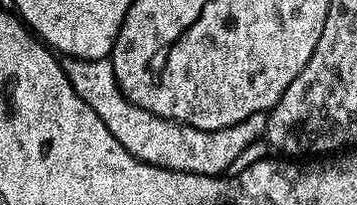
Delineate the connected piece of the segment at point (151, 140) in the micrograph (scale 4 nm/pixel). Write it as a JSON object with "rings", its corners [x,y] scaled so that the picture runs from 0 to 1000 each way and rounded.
{"rings":[[[294,293],[182,298],[185,376],[202,400],[202,439],[280,571],[280,595],[303,615],[314,673],[359,732],[392,790],[448,810],[496,839],[535,839],[563,859],[605,859],[641,844],[655,795],[689,741],[697,702],[731,688],[745,654],[748,551],[720,546],[692,585],[661,595],[647,624],[616,634],[560,634],[524,605],[496,605],[490,585],[462,585],[347,478],[336,420],[325,400],[325,361],[314,302]]]}

